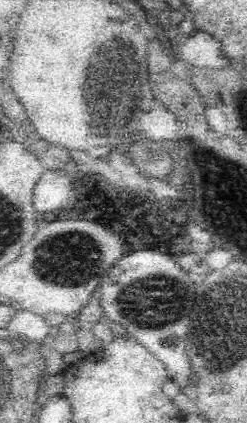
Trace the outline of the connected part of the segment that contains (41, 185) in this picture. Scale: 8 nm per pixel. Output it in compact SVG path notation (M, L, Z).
M60 168L46 169L33 186L32 204L36 214L54 213L54 210L68 209L75 202L74 190L68 173Z

